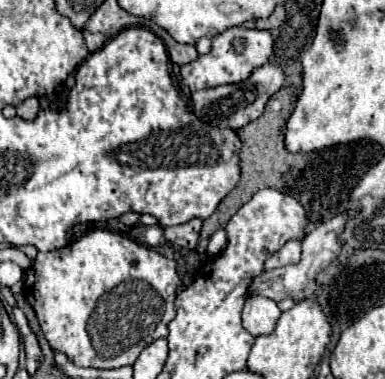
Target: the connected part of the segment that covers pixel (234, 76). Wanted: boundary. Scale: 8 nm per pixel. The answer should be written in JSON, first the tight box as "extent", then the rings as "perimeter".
{"extent":[181,26,273,92],"perimeter":[[[235,26],[213,38],[213,48],[209,54],[199,56],[193,64],[181,66],[181,76],[191,92],[215,88],[221,84],[235,84],[245,80],[255,68],[267,64],[271,54],[273,54],[273,36],[269,30],[257,30],[257,28],[245,30],[243,26]]]}

